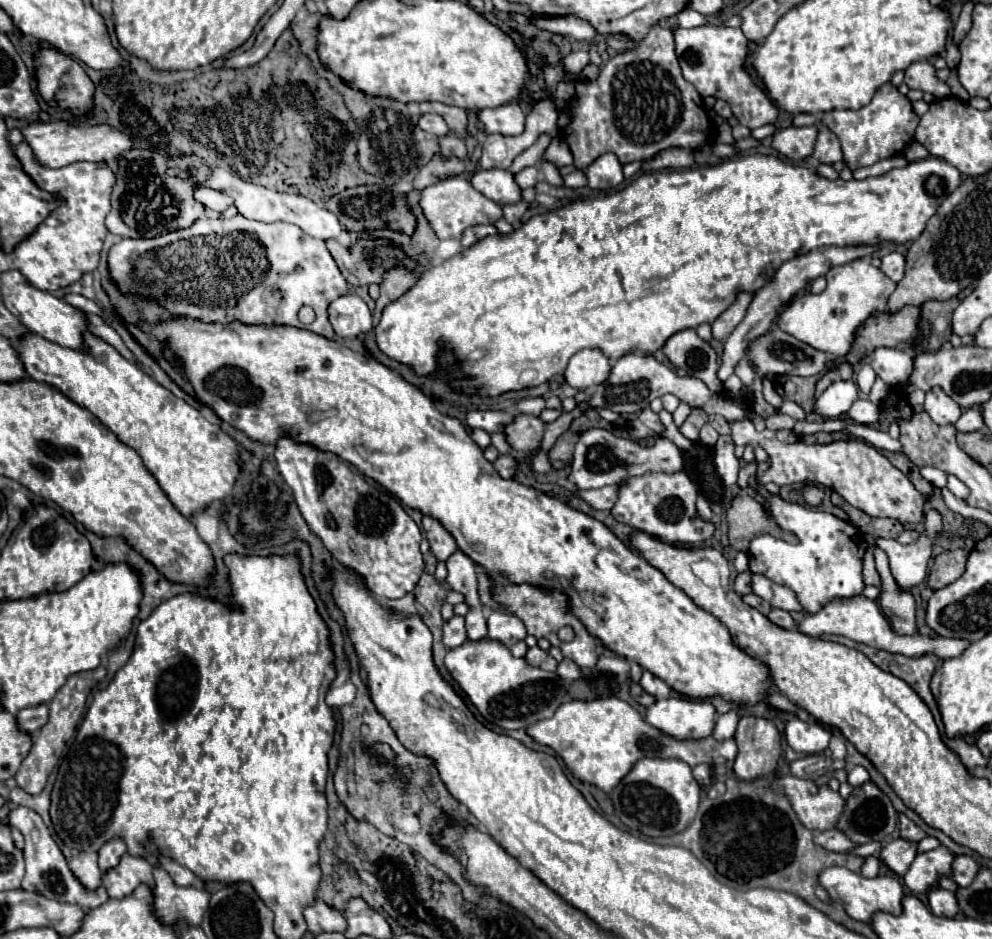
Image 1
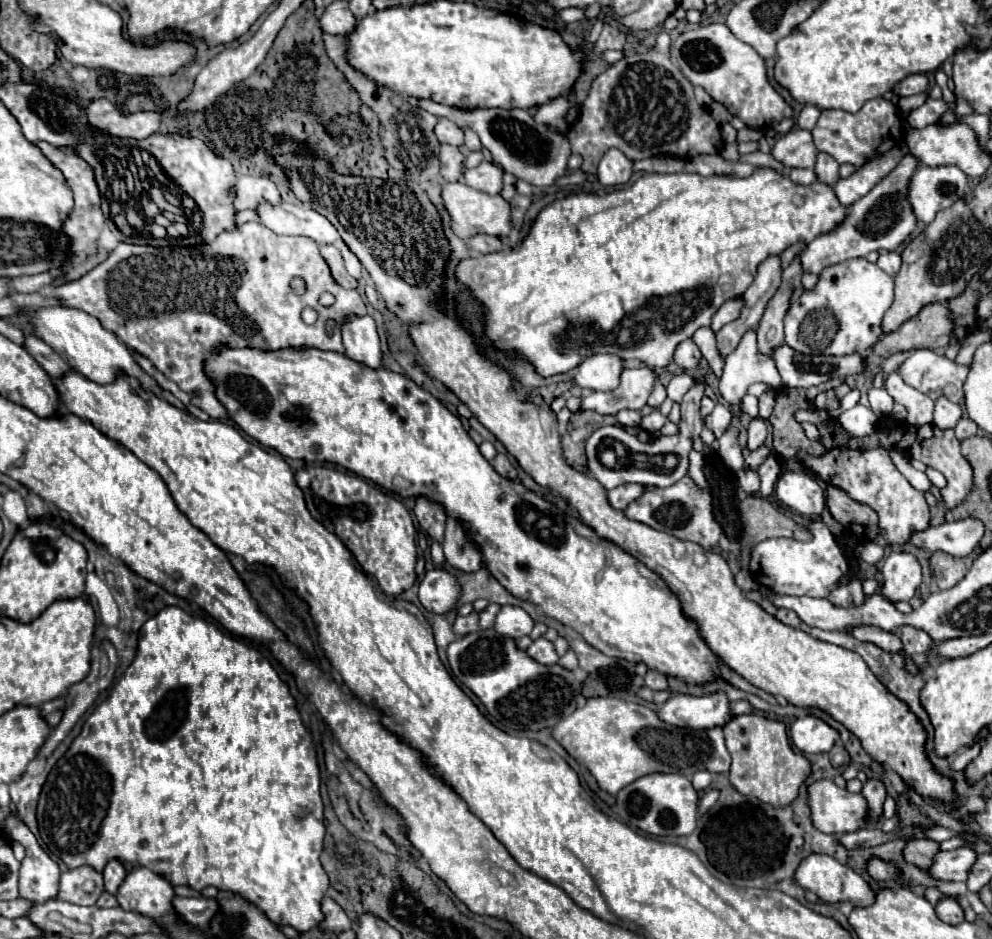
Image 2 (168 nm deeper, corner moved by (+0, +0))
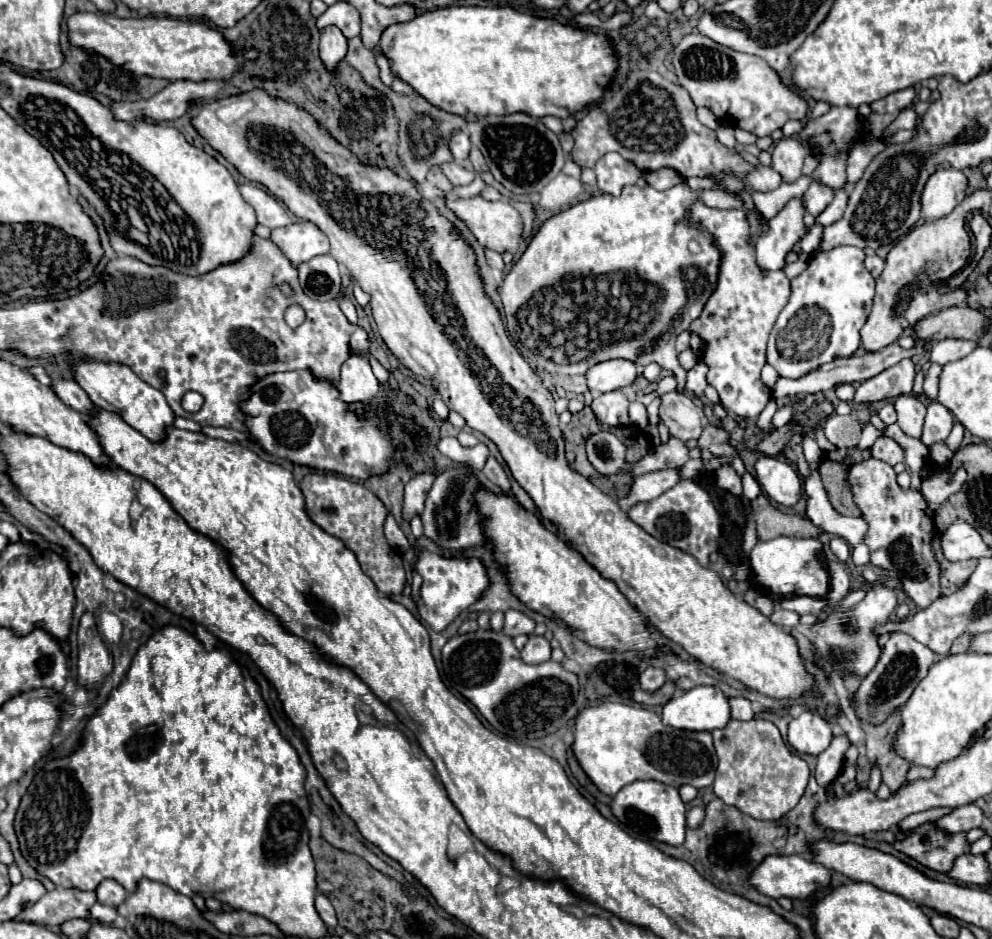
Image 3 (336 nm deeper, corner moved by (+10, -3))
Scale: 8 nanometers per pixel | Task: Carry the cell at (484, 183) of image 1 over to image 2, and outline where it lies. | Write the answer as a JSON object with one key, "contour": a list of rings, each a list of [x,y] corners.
{"contour":[[[484,160],[476,168],[470,168],[464,172],[464,182],[486,194],[500,194],[504,188],[502,176],[504,176],[502,168],[498,168],[494,162]]]}

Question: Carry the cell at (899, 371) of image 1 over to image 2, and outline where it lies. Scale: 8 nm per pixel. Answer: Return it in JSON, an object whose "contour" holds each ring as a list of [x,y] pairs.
{"contour":[[[894,370],[886,376],[886,384],[884,388],[888,390],[888,394],[894,398],[894,402],[900,402],[906,406],[908,410],[908,426],[910,430],[926,424],[926,422],[932,422],[932,412],[934,412],[934,400],[928,398],[926,394],[914,390],[912,386],[904,384],[904,380],[900,378],[900,372]]]}

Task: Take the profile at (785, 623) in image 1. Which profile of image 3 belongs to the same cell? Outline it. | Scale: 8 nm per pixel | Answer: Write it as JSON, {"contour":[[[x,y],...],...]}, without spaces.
{"contour":[[[776,609],[770,617],[772,623],[780,625],[780,627],[796,627],[800,623],[800,615],[794,611],[786,611],[786,609]]]}

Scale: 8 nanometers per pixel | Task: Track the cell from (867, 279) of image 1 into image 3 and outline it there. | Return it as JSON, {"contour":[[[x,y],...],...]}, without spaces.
{"contour":[[[844,245],[812,255],[808,267],[790,281],[790,289],[790,301],[778,315],[766,349],[766,361],[780,377],[800,379],[800,375],[808,375],[836,357],[848,357],[860,347],[860,329],[874,297],[874,277],[864,267],[862,249]]]}

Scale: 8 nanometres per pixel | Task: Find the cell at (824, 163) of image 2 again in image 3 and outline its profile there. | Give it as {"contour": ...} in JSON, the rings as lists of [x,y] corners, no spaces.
{"contour":[[[812,183],[808,187],[808,191],[804,193],[804,197],[806,197],[806,211],[810,215],[818,217],[834,199],[834,191],[828,189],[828,187],[822,187],[820,183]]]}

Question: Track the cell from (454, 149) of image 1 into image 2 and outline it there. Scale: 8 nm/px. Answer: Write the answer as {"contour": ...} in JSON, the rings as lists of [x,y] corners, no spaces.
{"contour":[[[442,144],[440,146],[440,174],[446,182],[456,182],[462,178],[464,166],[464,154],[458,146]]]}

